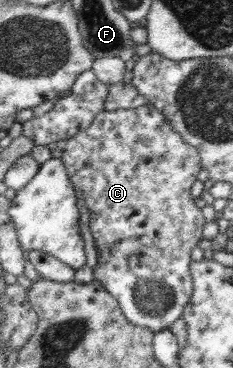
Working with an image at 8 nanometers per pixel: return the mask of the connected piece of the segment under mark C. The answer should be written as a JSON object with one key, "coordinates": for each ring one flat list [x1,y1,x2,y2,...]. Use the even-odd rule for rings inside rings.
{"coordinates":[[151,104,131,109,116,109,100,111,87,129,81,130,67,140,65,149,62,150,61,159,69,180,77,191,81,191,81,197,85,200,85,207,91,217,91,234,95,239,98,252,97,265,95,265,94,279,97,280,105,291,109,292,121,306,124,317,133,325,149,329,156,334,169,327,182,317,185,306,189,303,193,293,192,275,190,273,191,253,203,240,203,228,207,221,203,217,202,209,197,207,196,199,191,195,191,188,197,181,197,174,201,171,201,158,197,148,187,144,181,139,181,134,171,128,171,124,165,118,163,112,154,108]]}

